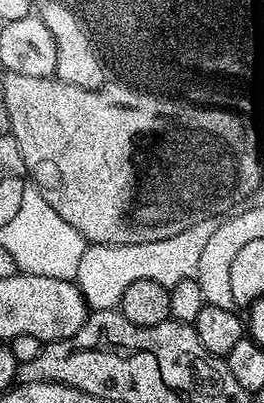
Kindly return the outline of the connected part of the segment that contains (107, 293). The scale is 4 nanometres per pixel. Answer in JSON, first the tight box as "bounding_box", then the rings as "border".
{"bounding_box":[75,219,217,311],"border":[[[208,219],[199,221],[199,225],[191,225],[191,229],[187,229],[185,233],[175,233],[175,237],[163,237],[163,241],[135,245],[95,243],[86,246],[75,280],[83,293],[85,304],[93,311],[112,311],[120,304],[127,285],[133,281],[157,281],[160,285],[172,289],[179,281],[194,278],[199,257],[203,257],[203,248],[216,228],[217,223]]]}

